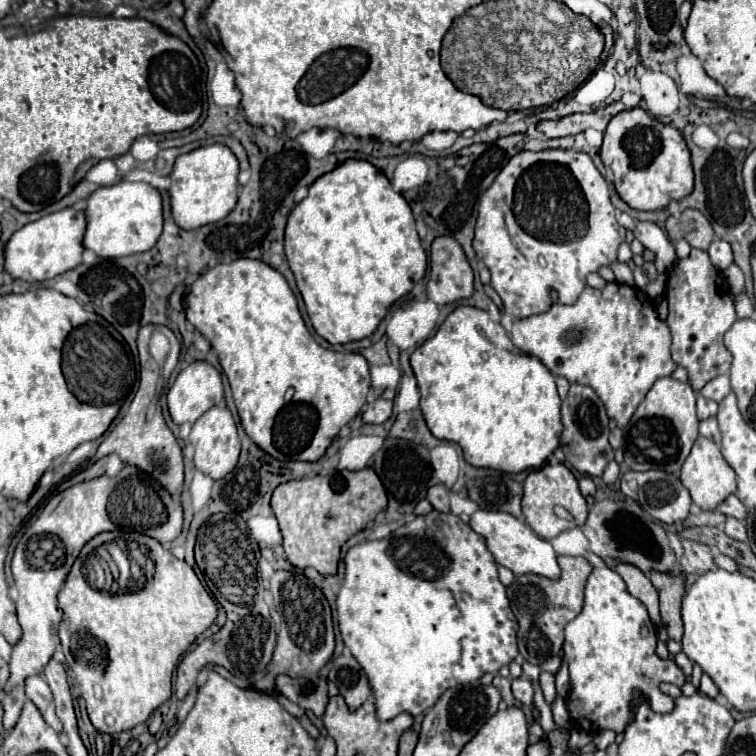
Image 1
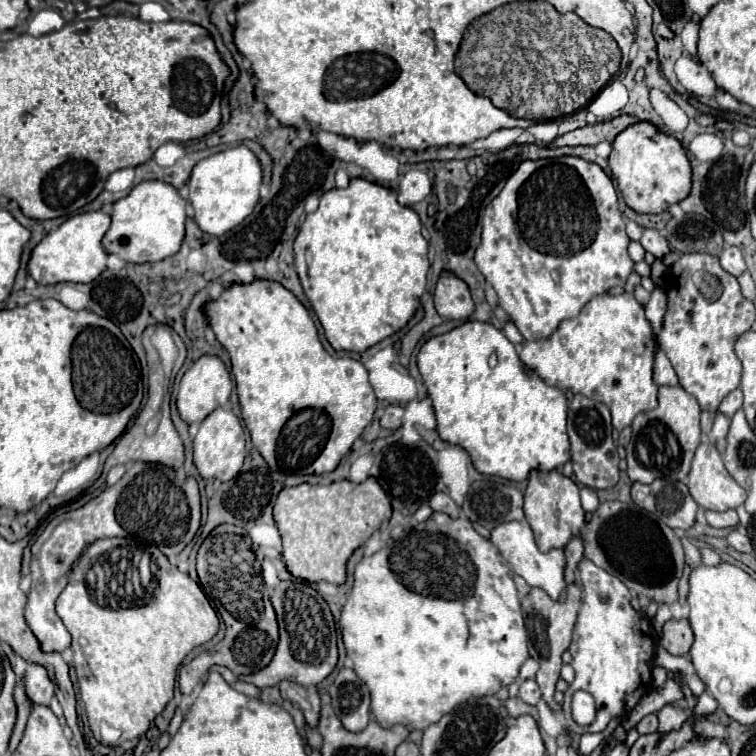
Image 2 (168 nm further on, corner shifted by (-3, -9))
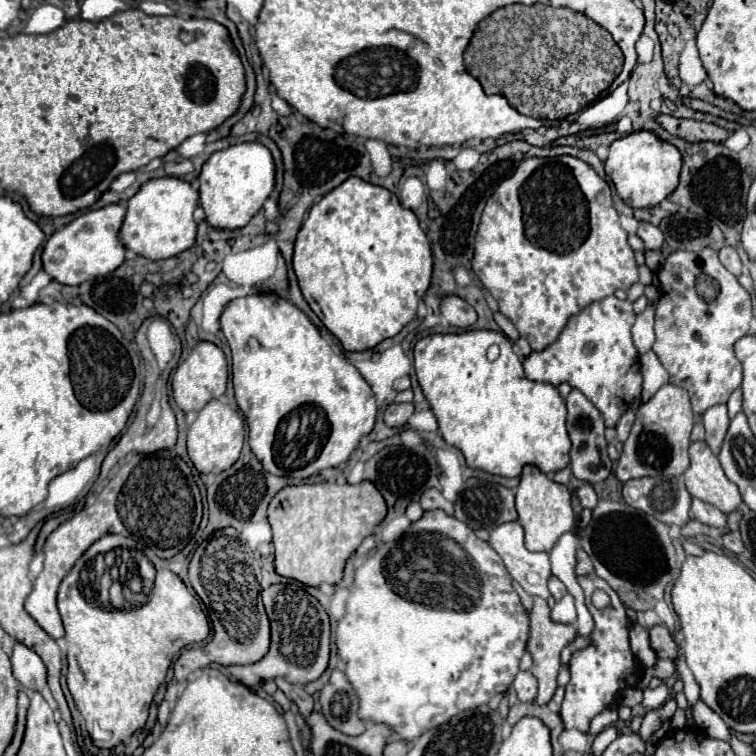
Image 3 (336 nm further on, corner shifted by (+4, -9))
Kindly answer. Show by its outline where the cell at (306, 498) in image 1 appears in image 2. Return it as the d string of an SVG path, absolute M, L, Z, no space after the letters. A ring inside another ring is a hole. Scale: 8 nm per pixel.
M374 477L360 485L340 481L324 487L308 483L286 487L274 505L274 521L284 543L284 563L294 577L310 583L328 581L342 585L346 581L346 561L352 551L358 549L384 519L390 519L390 515L390 499Z

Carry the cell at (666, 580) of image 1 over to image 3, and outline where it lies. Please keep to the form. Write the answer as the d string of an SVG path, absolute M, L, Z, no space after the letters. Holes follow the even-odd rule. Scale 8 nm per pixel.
M663 625L649 629L649 643L659 659L673 659L677 655L677 643L673 641L671 631Z

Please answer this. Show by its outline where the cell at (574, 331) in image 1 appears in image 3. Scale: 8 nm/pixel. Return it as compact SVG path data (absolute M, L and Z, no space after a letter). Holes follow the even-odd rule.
M605 297L585 311L573 315L559 339L545 351L535 351L523 361L525 375L533 381L551 385L569 383L581 391L603 415L605 427L615 427L617 419L639 401L641 395L641 371L639 353L631 339L631 327L635 323L635 311L631 301L619 301L617 297Z

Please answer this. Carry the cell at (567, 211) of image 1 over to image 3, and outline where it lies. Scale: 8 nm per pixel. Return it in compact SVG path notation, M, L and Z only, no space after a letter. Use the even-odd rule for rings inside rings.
M569 155L523 159L517 171L497 187L479 223L471 269L499 301L499 311L517 327L519 335L529 341L533 351L549 347L571 315L613 295L617 289L627 291L639 281L635 255L627 243L627 233L619 225L607 181L601 179L591 165Z

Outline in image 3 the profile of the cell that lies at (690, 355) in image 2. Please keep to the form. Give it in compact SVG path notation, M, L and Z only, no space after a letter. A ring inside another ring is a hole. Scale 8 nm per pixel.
M711 247L699 253L673 251L657 275L661 297L655 307L655 355L669 371L671 383L689 393L695 413L703 413L717 403L727 403L729 395L743 381L741 363L733 353L733 345L749 333L749 321L753 317L751 295L721 265L717 251ZM701 273L719 283L719 295L711 303L699 297L695 289L695 279Z

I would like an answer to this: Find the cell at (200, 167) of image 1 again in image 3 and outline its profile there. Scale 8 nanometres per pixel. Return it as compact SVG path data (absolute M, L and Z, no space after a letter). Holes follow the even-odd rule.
M239 143L213 153L199 175L201 207L207 213L207 223L221 229L241 229L253 215L259 213L263 201L275 187L275 161L271 151L257 143Z

